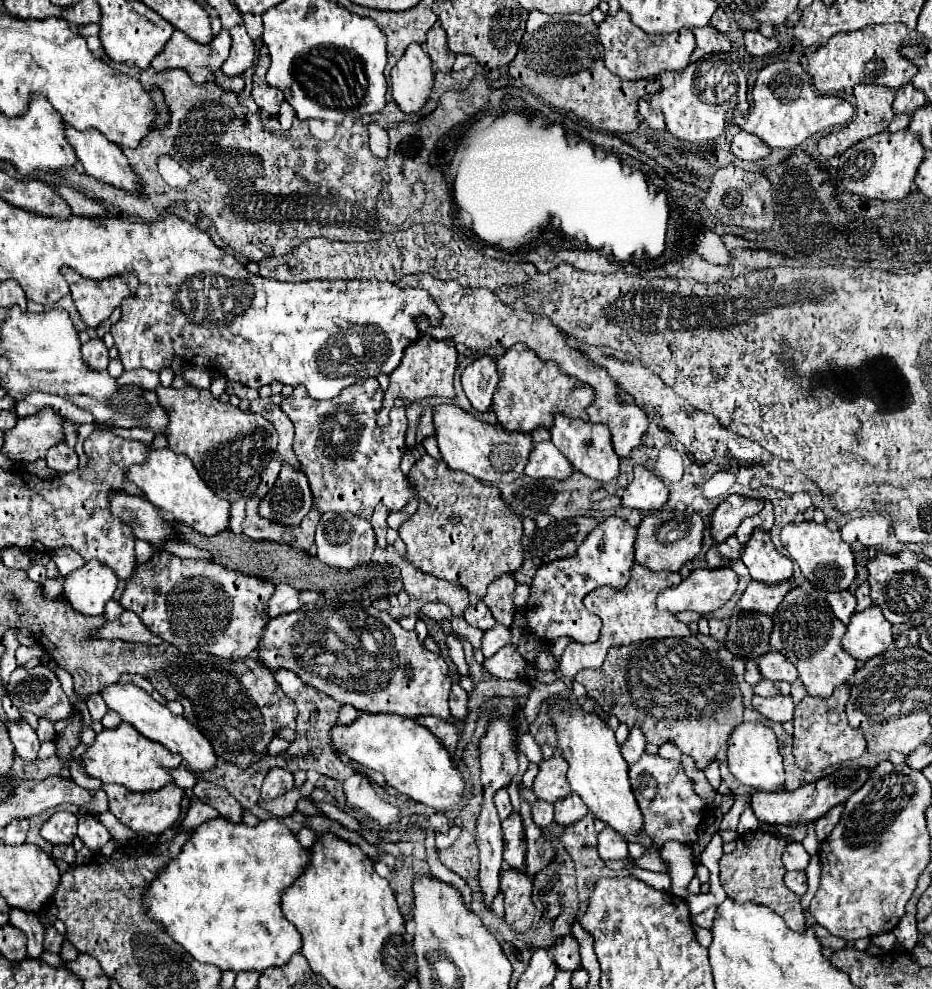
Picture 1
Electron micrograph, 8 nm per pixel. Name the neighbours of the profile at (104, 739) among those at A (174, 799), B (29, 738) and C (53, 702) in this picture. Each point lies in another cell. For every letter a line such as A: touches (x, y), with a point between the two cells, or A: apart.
A: touches (136, 791)
B: apart
C: apart

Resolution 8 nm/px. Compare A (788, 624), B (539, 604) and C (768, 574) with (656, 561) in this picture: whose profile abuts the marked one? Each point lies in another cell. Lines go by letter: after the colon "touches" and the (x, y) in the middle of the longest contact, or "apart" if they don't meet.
A: apart
B: touches (634, 545)
C: apart

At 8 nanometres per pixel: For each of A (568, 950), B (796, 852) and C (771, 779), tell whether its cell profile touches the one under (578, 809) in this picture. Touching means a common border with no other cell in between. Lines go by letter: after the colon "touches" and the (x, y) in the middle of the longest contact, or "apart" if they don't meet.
A: apart
B: apart
C: apart

